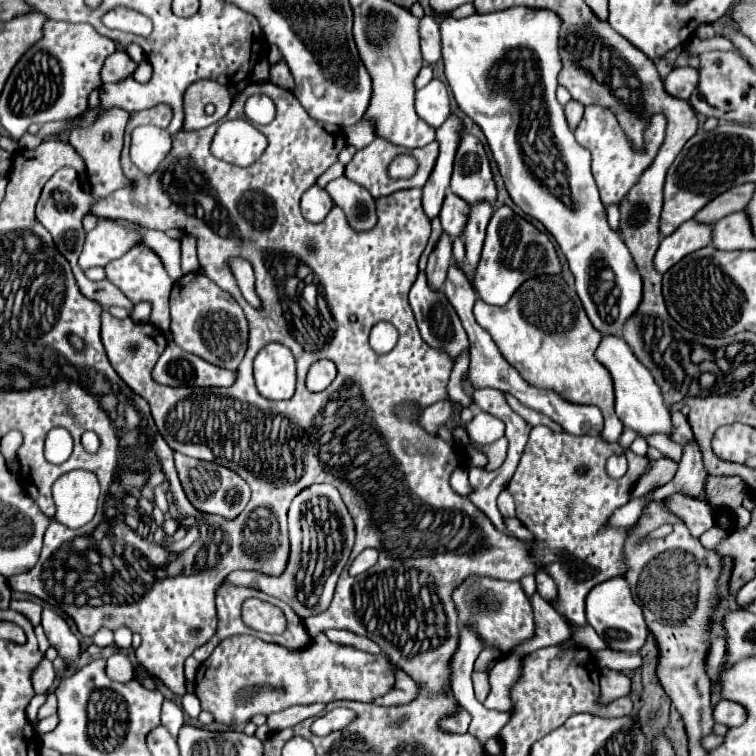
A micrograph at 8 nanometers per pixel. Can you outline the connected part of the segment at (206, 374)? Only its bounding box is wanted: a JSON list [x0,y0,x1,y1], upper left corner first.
[153,343,235,387]

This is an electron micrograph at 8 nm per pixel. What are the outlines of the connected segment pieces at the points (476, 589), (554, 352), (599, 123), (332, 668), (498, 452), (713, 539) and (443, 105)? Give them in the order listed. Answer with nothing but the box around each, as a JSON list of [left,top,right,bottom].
[[453,577,535,653],[473,275,623,441],[575,105,665,205],[195,633,395,725],[473,437,507,471],[701,527,727,547],[415,79,449,129]]

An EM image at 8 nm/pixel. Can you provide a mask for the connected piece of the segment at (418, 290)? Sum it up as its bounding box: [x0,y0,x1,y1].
[409,273,469,361]

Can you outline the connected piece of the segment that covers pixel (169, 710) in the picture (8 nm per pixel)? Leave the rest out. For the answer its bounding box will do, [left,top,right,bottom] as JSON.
[161,699,183,735]

